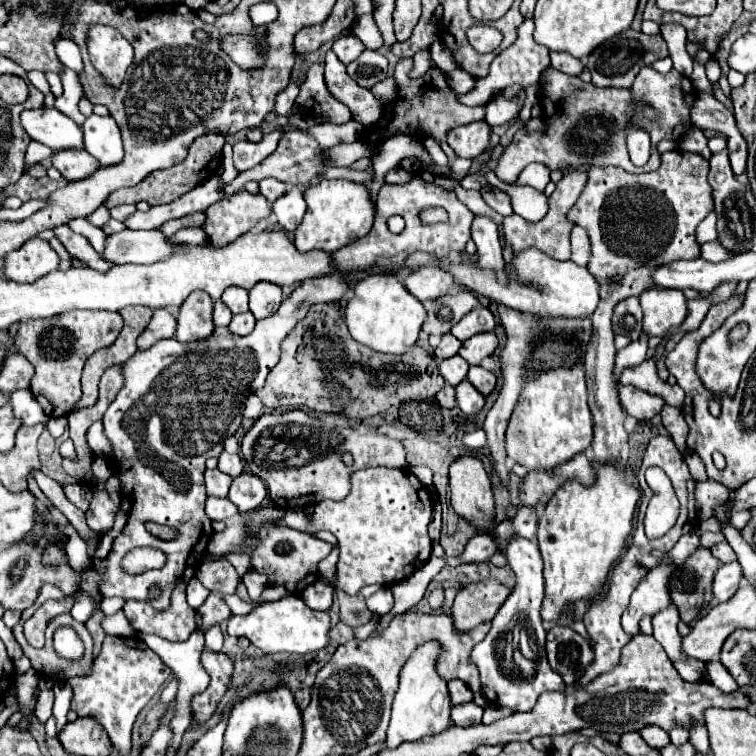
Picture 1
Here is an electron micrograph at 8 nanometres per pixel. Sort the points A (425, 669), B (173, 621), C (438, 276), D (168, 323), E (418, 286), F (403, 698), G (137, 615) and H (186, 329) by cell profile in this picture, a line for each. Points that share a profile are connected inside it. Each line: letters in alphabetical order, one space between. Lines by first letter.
A F
B G
C E
D
H

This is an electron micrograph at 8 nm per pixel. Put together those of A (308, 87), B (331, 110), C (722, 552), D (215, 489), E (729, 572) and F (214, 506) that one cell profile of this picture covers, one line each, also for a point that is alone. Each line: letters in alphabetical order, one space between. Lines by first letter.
A B
C
D
E
F

